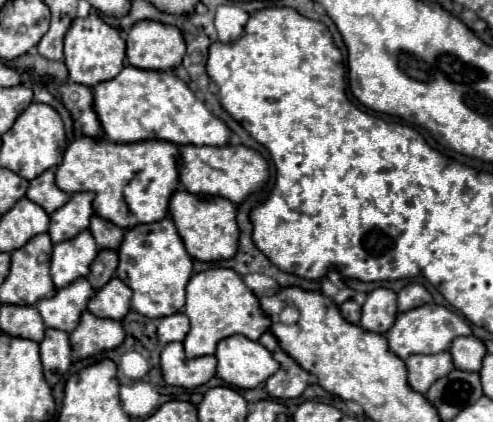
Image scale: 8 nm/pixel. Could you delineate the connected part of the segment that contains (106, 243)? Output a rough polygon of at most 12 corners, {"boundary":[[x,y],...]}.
{"boundary":[[93,215],[89,231],[99,247],[121,245],[123,229]]}

